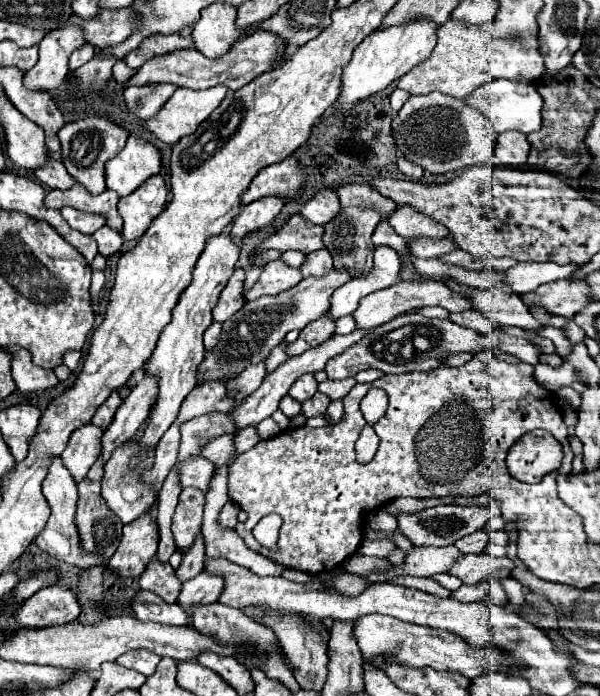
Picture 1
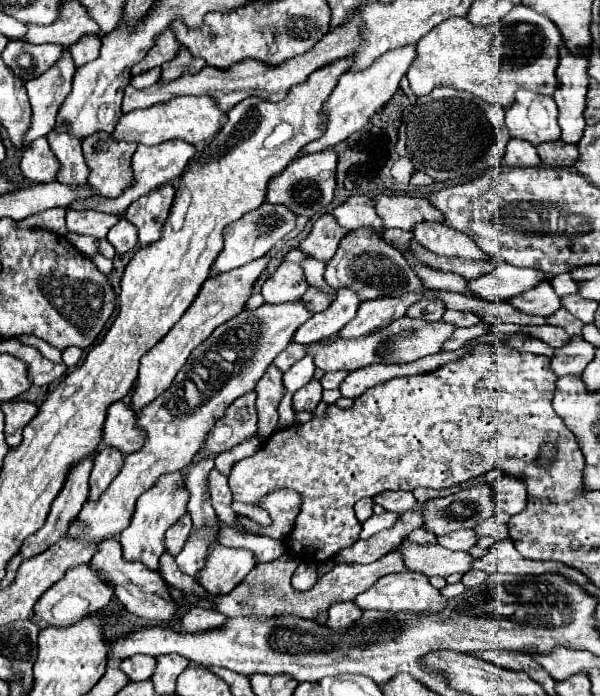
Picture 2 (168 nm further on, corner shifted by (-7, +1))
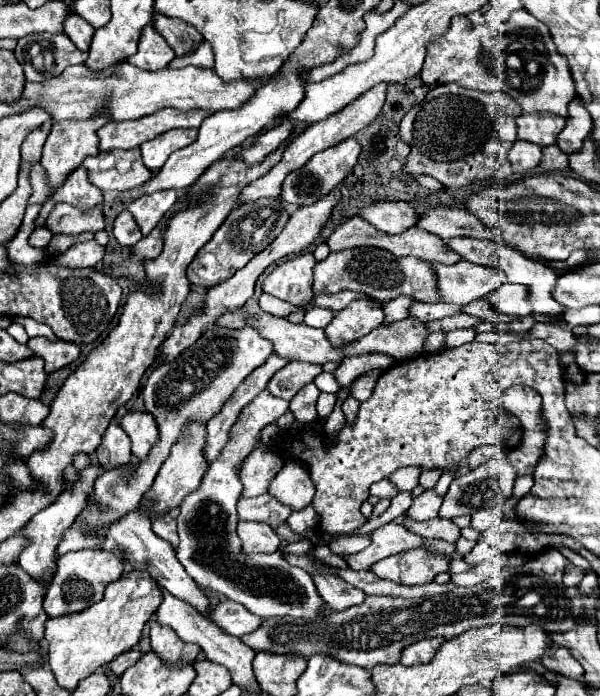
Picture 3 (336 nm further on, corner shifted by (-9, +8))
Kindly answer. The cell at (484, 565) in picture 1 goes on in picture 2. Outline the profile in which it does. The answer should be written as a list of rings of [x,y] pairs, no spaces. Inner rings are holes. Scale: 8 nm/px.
[[[406,540],[398,546],[404,554],[404,562],[410,570],[422,572],[426,576],[442,576],[448,578],[450,574],[466,574],[472,570],[474,558],[468,552],[452,552],[442,548],[440,544],[434,546],[418,546],[408,544]]]

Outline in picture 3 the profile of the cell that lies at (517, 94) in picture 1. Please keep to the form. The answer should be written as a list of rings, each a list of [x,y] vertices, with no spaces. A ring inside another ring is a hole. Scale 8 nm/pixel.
[[[524,113],[516,119],[518,139],[548,147],[556,143],[558,133],[564,129],[566,121],[550,113]]]

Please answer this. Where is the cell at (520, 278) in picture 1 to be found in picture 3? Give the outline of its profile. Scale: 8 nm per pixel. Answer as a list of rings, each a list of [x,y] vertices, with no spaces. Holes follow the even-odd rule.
[[[458,261],[454,265],[430,263],[430,267],[436,273],[438,297],[442,303],[466,305],[492,293],[500,283],[506,281],[502,271],[468,261]]]

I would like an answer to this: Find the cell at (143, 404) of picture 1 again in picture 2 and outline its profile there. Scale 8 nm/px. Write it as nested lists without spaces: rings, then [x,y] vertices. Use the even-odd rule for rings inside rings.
[[[260,258],[254,260],[250,264],[244,264],[240,268],[234,268],[222,276],[214,276],[208,278],[202,284],[202,290],[198,294],[198,298],[192,302],[192,306],[184,312],[184,316],[172,326],[172,330],[168,332],[168,336],[154,346],[142,360],[140,360],[140,374],[138,374],[138,384],[132,396],[132,410],[138,414],[142,412],[144,404],[148,404],[150,400],[156,400],[158,394],[166,392],[166,388],[170,388],[174,376],[178,374],[178,370],[186,364],[190,352],[202,344],[220,324],[224,324],[226,320],[230,320],[232,316],[236,316],[238,312],[242,312],[246,300],[252,294],[252,284],[256,282],[256,278],[260,276],[260,272],[264,270],[268,258]]]

